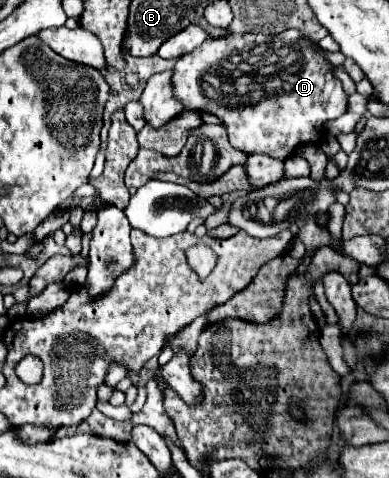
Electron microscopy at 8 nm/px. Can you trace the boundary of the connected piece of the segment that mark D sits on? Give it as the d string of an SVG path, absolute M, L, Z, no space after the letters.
M297 29L275 35L229 33L217 39L207 37L195 51L177 59L173 93L185 109L219 117L235 149L281 161L301 145L319 145L325 139L325 123L347 109L347 95L333 75L333 65Z

